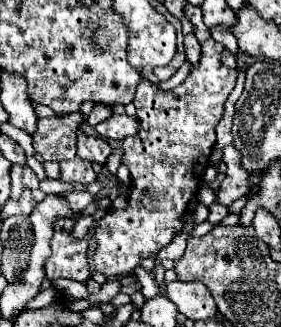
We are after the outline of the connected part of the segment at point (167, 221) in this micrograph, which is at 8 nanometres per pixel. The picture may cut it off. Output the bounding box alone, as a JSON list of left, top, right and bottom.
[93,39,237,277]

